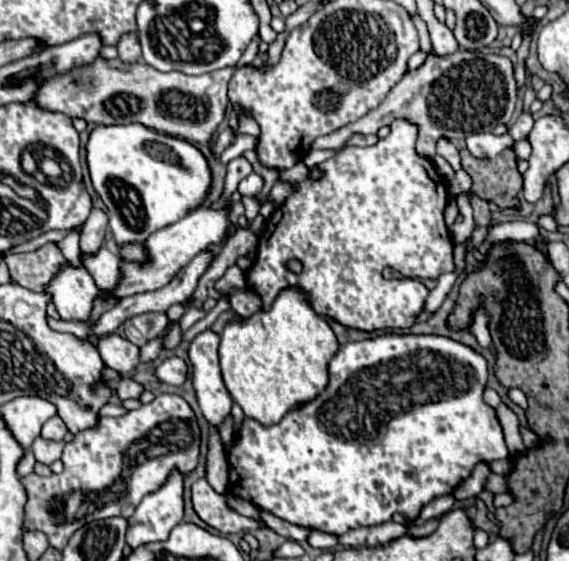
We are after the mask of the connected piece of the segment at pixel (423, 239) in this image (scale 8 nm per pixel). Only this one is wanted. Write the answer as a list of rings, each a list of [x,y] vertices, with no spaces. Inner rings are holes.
[[[395,119],[391,133],[385,139],[379,139],[373,147],[345,147],[335,157],[323,161],[319,167],[325,171],[323,179],[299,183],[299,171],[309,171],[305,163],[293,165],[279,173],[285,181],[295,183],[295,193],[275,209],[267,219],[267,229],[259,239],[257,261],[247,271],[247,285],[253,289],[261,301],[263,309],[271,309],[273,301],[283,289],[299,289],[309,297],[309,303],[317,315],[331,317],[337,323],[359,329],[359,331],[379,331],[379,329],[409,329],[417,323],[417,315],[423,311],[429,289],[423,283],[405,283],[405,281],[385,281],[381,271],[387,263],[387,249],[399,247],[399,271],[415,271],[419,277],[439,277],[441,273],[453,271],[453,241],[443,219],[447,205],[447,187],[443,177],[435,171],[435,165],[429,159],[423,159],[415,151],[415,141],[419,137],[419,127],[409,119]],[[299,259],[303,271],[291,273],[287,261]]]

